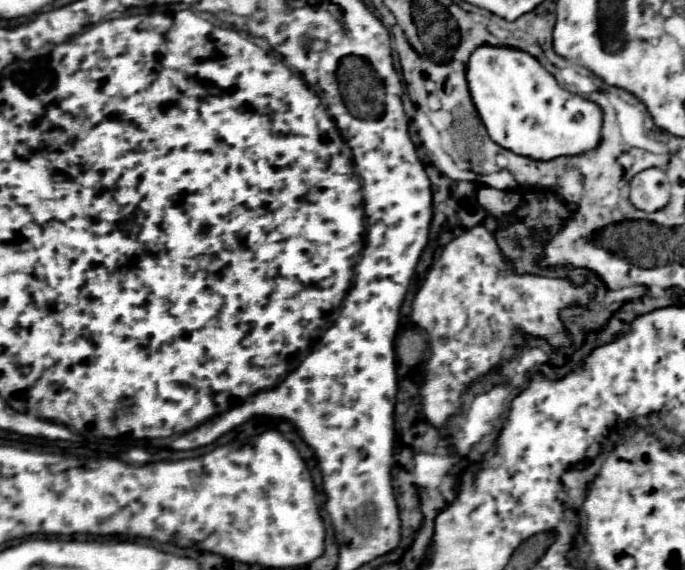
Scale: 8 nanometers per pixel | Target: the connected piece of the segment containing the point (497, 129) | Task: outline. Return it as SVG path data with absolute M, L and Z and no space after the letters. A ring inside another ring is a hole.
M479 45L467 61L467 83L489 137L517 155L549 161L561 155L591 151L599 143L601 109L581 95L563 89L527 51Z

